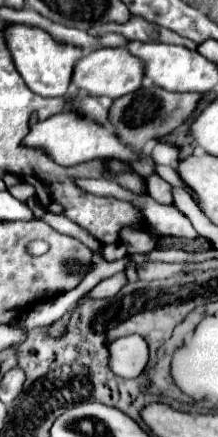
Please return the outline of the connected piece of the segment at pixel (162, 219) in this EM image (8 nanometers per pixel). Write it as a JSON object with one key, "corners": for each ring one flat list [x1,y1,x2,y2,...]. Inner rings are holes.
{"corners":[[148,195,148,197,142,197,140,209,144,211,144,217,148,221,148,229,156,237,162,237,162,235,186,237,186,239,198,237,196,229,188,221,188,217,184,213,180,213,174,205,160,205]]}

